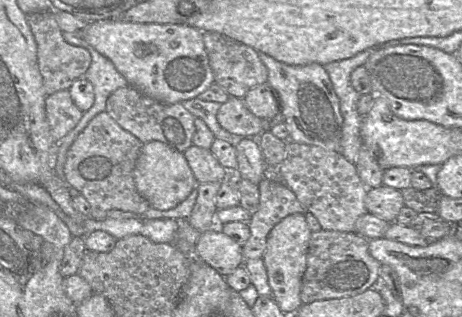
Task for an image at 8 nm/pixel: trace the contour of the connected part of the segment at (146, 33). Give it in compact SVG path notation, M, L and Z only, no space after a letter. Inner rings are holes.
M122 20L95 21L89 23L83 39L113 63L127 80L128 85L165 104L180 103L196 98L214 82L203 41L203 32L186 24L134 23Z

